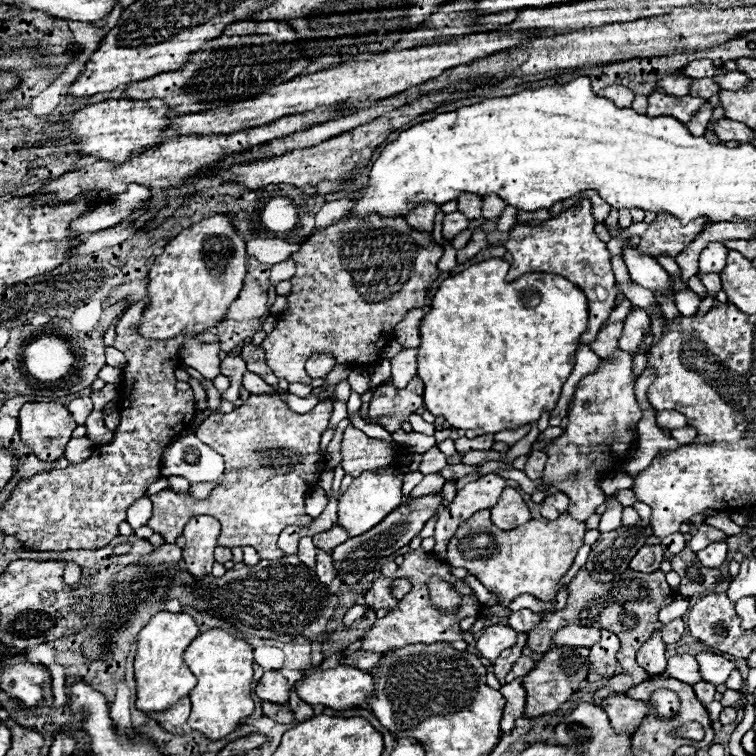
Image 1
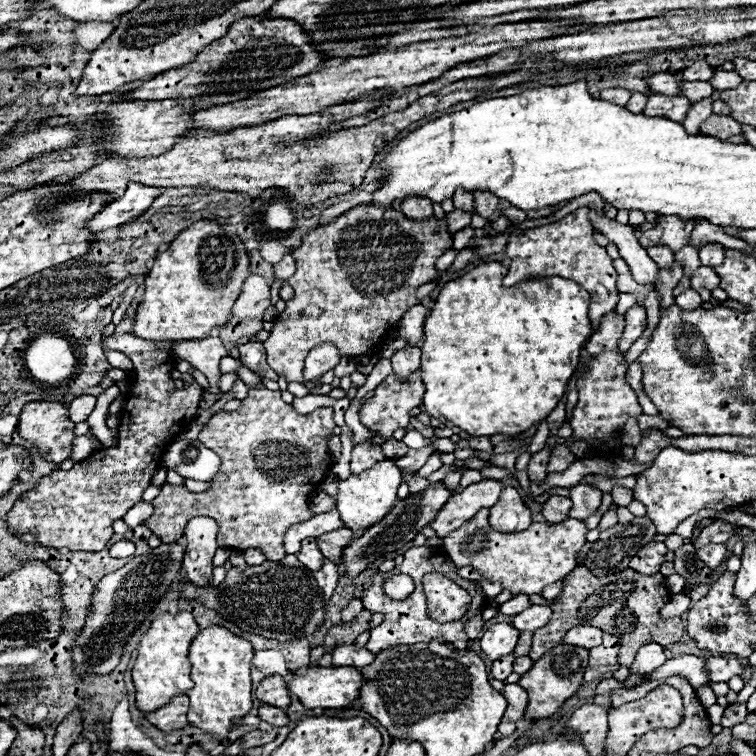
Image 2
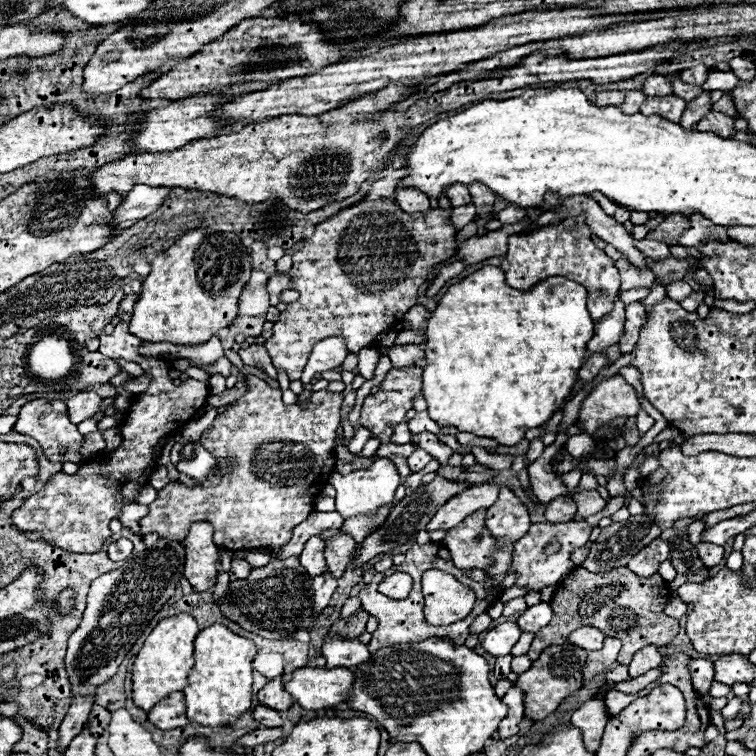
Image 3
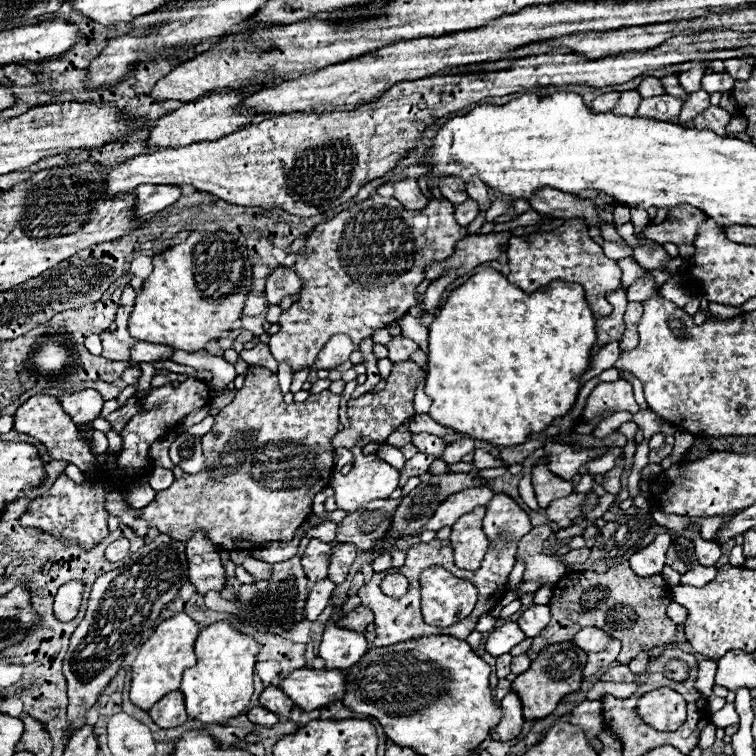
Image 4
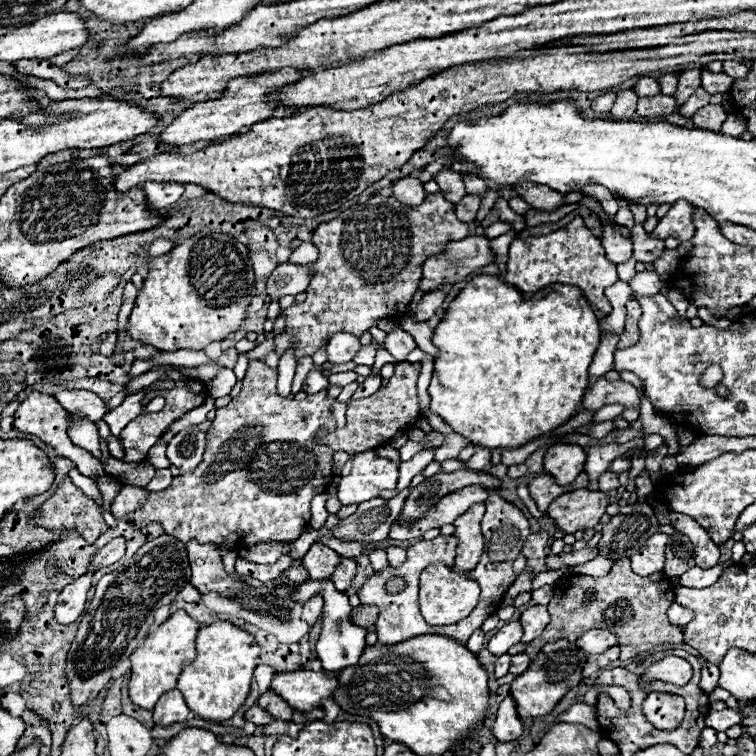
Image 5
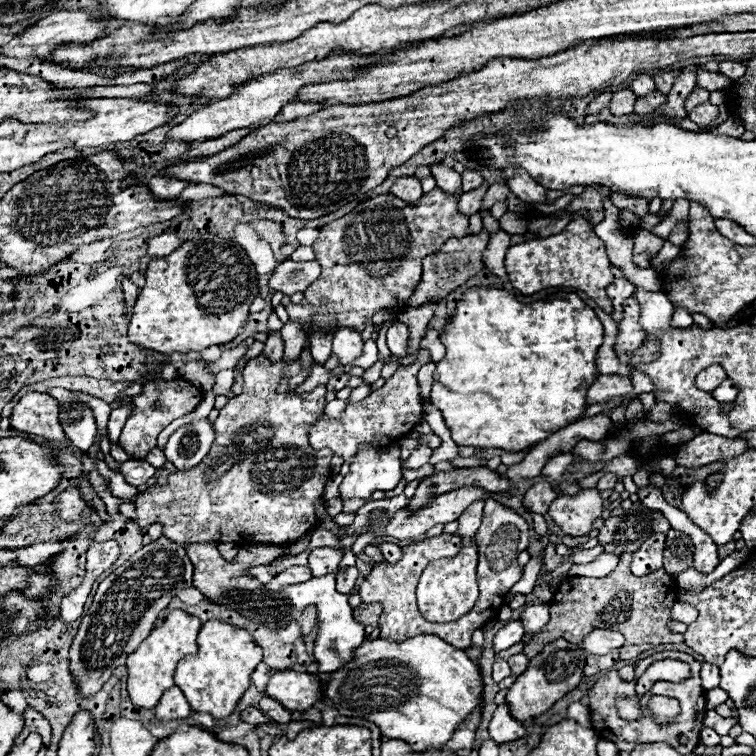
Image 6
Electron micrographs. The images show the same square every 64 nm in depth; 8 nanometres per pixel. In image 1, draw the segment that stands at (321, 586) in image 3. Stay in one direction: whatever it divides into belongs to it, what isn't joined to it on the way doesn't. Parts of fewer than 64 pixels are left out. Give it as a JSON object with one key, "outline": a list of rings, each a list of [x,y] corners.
{"outline":[[[318,548],[318,552],[316,552],[316,568],[314,570],[316,570],[316,574],[318,574],[318,578],[320,578],[322,584],[330,584],[334,580],[332,558],[330,558],[328,552],[324,552],[324,550]]]}

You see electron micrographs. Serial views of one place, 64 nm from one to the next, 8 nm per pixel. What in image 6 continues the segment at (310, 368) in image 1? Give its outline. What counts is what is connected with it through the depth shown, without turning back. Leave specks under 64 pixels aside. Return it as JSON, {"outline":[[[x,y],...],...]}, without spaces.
{"outline":[[[342,328],[334,332],[332,340],[332,354],[338,358],[340,364],[350,364],[354,358],[362,354],[362,338],[358,332],[352,332],[350,328]]]}

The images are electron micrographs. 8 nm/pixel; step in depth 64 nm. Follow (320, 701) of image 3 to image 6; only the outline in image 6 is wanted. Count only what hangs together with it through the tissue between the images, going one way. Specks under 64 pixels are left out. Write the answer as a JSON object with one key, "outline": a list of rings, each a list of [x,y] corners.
{"outline":[[[276,672],[268,680],[266,692],[288,710],[310,710],[324,694],[324,684],[310,672]]]}

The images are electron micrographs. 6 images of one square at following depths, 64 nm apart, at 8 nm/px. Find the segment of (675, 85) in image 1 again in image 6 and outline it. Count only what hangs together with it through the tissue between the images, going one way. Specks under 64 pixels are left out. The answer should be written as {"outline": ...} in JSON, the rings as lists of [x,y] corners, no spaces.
{"outline":[[[640,74],[640,76],[632,82],[630,90],[632,90],[636,96],[646,96],[646,94],[650,94],[650,92],[656,92],[656,84],[654,84],[654,80],[652,80],[650,76]]]}

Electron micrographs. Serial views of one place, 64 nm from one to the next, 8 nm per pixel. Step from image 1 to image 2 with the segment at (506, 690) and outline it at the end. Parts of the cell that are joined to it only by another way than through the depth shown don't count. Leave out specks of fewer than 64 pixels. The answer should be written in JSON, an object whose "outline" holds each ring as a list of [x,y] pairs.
{"outline":[[[506,684],[504,690],[502,690],[504,698],[508,700],[508,708],[504,712],[504,718],[498,726],[498,732],[502,736],[510,736],[514,730],[516,730],[516,720],[520,720],[524,716],[524,710],[526,710],[526,702],[528,702],[528,694],[522,686],[518,684]]]}

